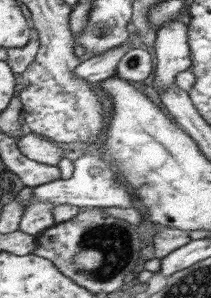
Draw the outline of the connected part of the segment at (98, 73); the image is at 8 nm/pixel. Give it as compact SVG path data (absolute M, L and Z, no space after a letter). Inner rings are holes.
M129 45L116 48L116 50L107 50L101 55L95 55L86 61L81 62L78 68L75 68L77 77L83 77L87 81L101 82L107 78L116 75L119 62L126 52L131 50Z

